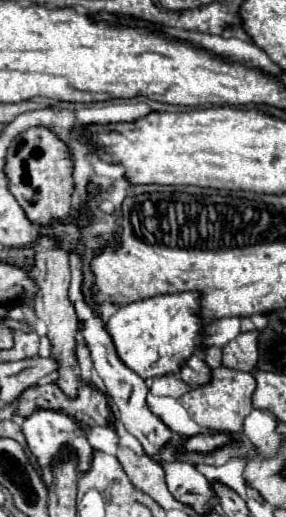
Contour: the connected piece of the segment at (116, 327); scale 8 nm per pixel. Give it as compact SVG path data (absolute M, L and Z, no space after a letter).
M198 291L156 295L150 299L122 305L106 323L106 329L116 345L118 357L142 379L178 375L180 365L190 359L194 351L206 345L204 327L206 323L200 315Z

